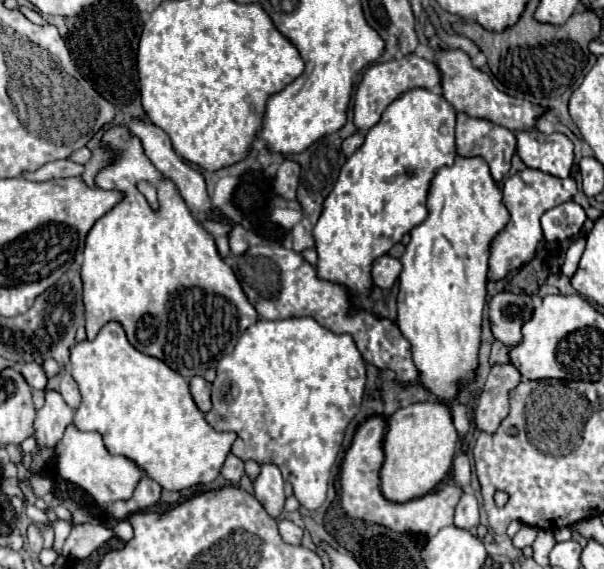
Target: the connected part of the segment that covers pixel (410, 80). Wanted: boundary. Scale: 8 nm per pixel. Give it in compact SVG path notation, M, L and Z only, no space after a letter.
M407 54L399 60L389 60L389 62L379 62L373 64L365 70L363 80L355 92L355 104L353 104L353 124L357 126L357 130L365 132L371 126L377 124L377 120L381 120L383 110L403 92L411 90L411 88L427 88L427 90L437 90L441 84L441 74L437 70L437 66L425 58L419 58L415 54Z

